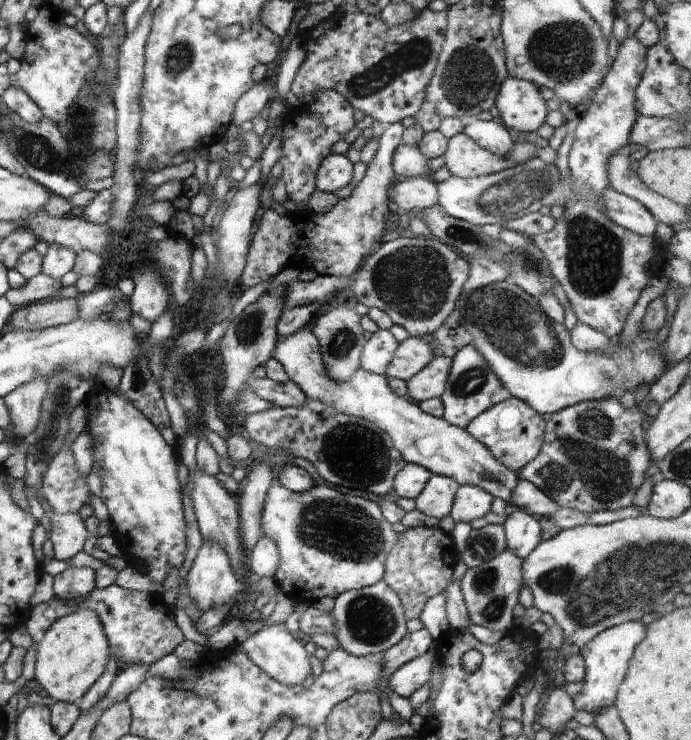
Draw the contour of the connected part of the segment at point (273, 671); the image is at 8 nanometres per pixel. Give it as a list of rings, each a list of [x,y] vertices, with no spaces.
[[[284,624],[264,625],[261,630],[250,635],[238,649],[246,653],[248,658],[270,678],[286,686],[302,685],[302,682],[312,674],[309,654]]]

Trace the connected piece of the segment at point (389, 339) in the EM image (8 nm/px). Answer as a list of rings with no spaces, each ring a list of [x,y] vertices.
[[[378,329],[369,340],[365,341],[361,352],[361,368],[385,376],[398,345],[399,342],[389,330]]]

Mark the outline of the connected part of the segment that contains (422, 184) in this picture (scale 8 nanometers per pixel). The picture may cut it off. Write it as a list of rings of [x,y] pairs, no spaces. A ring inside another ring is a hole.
[[[426,177],[396,178],[390,196],[403,215],[439,204],[439,188],[434,179]]]

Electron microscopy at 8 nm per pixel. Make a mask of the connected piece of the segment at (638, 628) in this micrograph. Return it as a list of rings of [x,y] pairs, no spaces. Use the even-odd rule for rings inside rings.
[[[628,621],[603,630],[578,650],[584,659],[586,683],[580,695],[573,700],[577,711],[586,710],[595,713],[613,704],[636,645],[642,642],[646,635],[647,626],[642,621]]]

